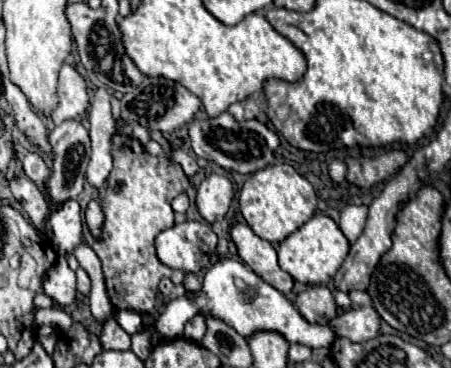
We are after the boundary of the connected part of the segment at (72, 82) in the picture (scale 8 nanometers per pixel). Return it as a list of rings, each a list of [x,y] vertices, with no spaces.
[[[63,64],[61,72],[59,72],[57,98],[59,98],[59,102],[57,102],[55,110],[51,112],[51,120],[53,120],[55,126],[61,124],[63,120],[77,118],[89,106],[89,96],[87,96],[85,80],[69,64]]]

